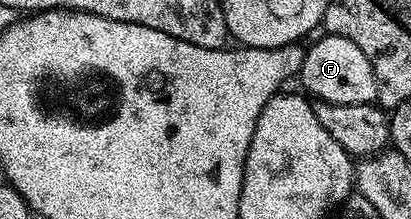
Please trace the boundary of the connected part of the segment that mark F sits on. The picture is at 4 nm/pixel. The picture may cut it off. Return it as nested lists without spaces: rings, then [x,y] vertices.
[[[324,35],[321,41],[314,42],[312,46],[309,44],[298,74],[298,81],[304,84],[302,86],[303,92],[318,101],[325,101],[326,103],[366,103],[367,105],[376,101],[376,76],[370,67],[370,59],[366,59],[366,55],[362,55],[359,47],[345,37]]]

